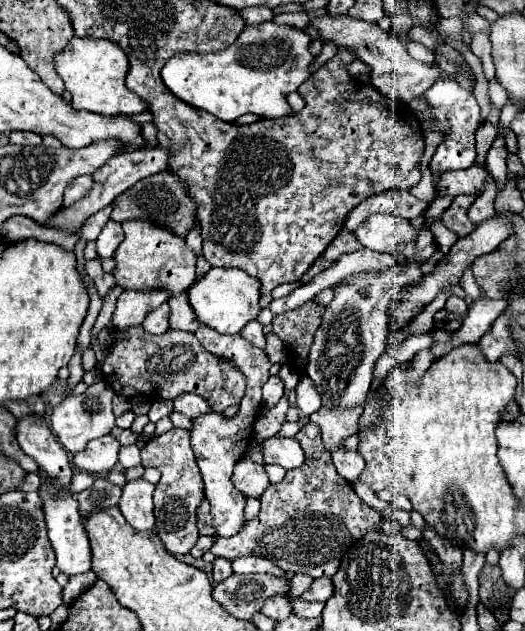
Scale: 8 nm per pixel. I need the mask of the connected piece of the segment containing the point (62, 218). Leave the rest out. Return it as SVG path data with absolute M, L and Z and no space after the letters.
M156 146L152 150L132 150L132 152L122 152L122 154L114 156L112 160L108 160L108 164L104 164L100 170L94 172L96 184L94 184L92 192L88 192L88 196L82 198L80 202L76 202L74 206L60 208L60 212L56 212L52 216L52 226L54 228L66 228L70 232L78 232L78 228L84 224L84 220L88 216L92 216L94 212L98 212L104 206L108 206L116 196L120 196L124 190L132 188L138 180L166 170L168 168L168 160L170 160L168 148L160 148L160 146Z

